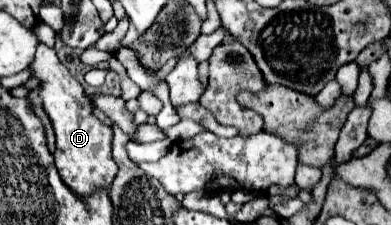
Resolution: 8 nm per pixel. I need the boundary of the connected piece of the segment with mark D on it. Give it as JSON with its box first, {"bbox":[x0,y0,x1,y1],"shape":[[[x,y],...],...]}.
{"bbox":[28,42,118,196],"shape":[[[42,42],[38,44],[36,56],[32,64],[28,66],[28,70],[32,72],[32,78],[40,82],[38,96],[42,100],[42,108],[48,114],[56,134],[54,160],[56,160],[56,168],[62,182],[68,188],[72,188],[78,196],[88,196],[96,188],[110,186],[118,172],[118,166],[112,160],[112,148],[110,148],[112,130],[100,120],[96,120],[96,116],[92,114],[92,102],[88,100],[80,82],[72,78],[68,68],[58,60],[56,50]]]}

